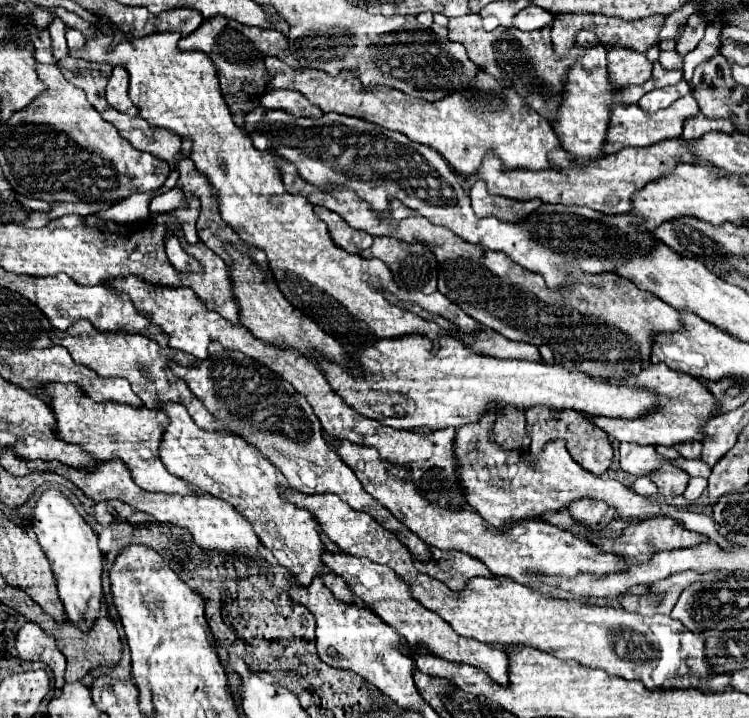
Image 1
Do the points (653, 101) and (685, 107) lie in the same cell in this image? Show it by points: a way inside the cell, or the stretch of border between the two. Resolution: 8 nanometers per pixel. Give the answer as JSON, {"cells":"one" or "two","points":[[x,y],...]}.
{"cells":"two","points":[[637,104],[645,113],[656,113],[661,109],[670,107],[675,101],[678,101],[681,97],[686,97],[691,92]]}

